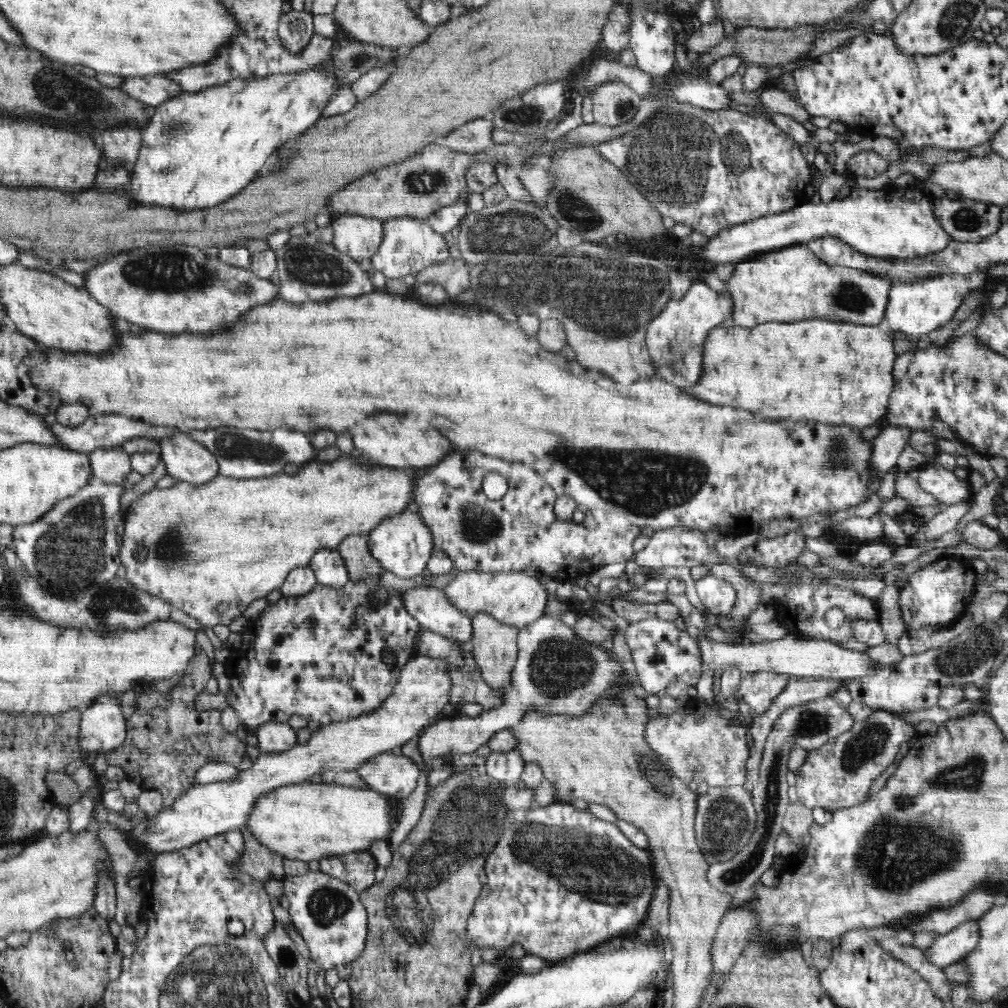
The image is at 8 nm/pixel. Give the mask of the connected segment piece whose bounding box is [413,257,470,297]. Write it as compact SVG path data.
M448 257L446 261L432 265L422 270L422 272L418 272L418 274L415 275L415 280L416 283L413 286L416 286L418 283L434 281L434 283L444 287L450 296L454 297L462 294L464 290L468 290L468 286L470 286L470 268L462 258L456 259Z

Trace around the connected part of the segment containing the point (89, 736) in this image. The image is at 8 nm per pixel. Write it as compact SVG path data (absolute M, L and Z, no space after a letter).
M104 695L95 704L83 710L77 744L84 757L90 753L113 751L127 734L127 719L120 709L120 698Z

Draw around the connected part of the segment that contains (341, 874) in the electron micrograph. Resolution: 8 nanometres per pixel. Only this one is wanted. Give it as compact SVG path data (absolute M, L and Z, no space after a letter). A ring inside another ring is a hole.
M369 850L322 858L319 863L320 871L340 879L357 893L365 891L375 883L374 871L377 862Z

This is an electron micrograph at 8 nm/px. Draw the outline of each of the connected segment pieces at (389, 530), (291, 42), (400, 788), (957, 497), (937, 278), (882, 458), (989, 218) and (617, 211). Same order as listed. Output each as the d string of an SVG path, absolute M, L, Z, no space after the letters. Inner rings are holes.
M414 509L384 518L366 536L368 537L368 550L372 553L372 557L380 562L383 570L389 570L400 578L420 576L424 572L434 548L432 531L424 524Z
M292 9L279 18L278 34L282 45L292 54L301 53L301 50L309 43L310 37L314 34L313 14ZM302 22L304 30L298 32L298 28L292 28L292 24Z
M391 752L369 758L356 771L372 790L403 799L416 788L416 780L421 773L412 759Z
M937 461L928 464L915 478L928 494L945 506L955 505L972 497L970 483L958 477L957 471L944 469Z
M986 272L966 273L963 275L942 273L928 276L912 283L894 283L889 290L889 300L880 326L885 328L892 340L894 339L894 331L904 332L915 345L921 336L928 336L932 330L940 329L947 322L950 322L968 294L983 292L987 286L986 277Z
M885 426L875 436L871 456L871 474L877 476L879 481L896 465L896 459L906 445L912 430L905 426Z
M932 197L935 217L939 219L940 226L952 236L952 241L978 243L986 240L1001 226L1001 207L970 199L950 199L948 197Z
M578 146L556 150L549 158L549 168L556 182L545 198L545 210L556 219L559 226L578 234L584 242L596 244L610 234L623 232L636 236L644 243L664 234L658 208L630 184L624 173L610 161L604 160L596 147Z

